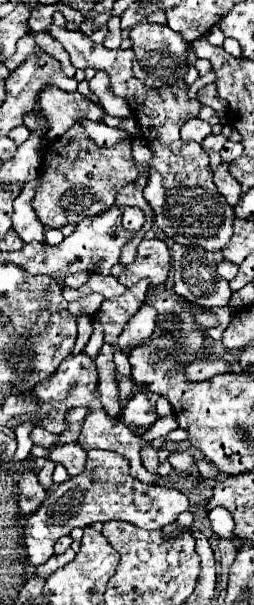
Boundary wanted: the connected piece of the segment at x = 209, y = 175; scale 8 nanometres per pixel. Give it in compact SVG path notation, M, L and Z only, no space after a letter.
M51 25L49 33L71 55L73 67L105 71L113 95L123 97L129 103L131 113L141 127L141 137L153 153L149 161L149 183L143 195L155 211L157 227L175 243L193 243L205 251L223 249L233 235L235 213L213 183L213 171L203 147L199 143L183 143L179 137L181 125L197 117L201 111L201 103L187 95L185 81L179 79L175 85L165 85L161 89L145 87L145 83L133 75L135 53L131 49L109 51L103 45L93 43L87 35L81 35L81 31L69 31L57 25Z

